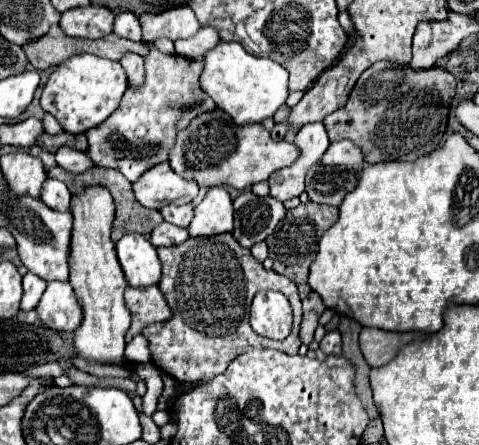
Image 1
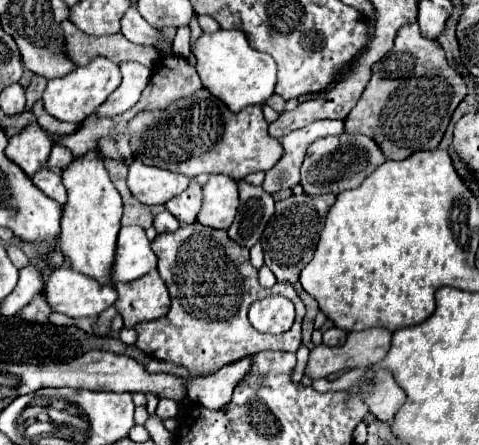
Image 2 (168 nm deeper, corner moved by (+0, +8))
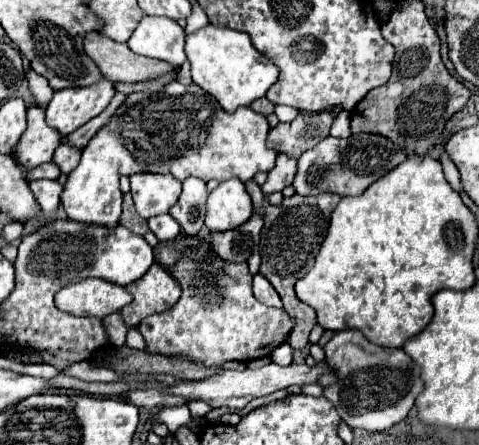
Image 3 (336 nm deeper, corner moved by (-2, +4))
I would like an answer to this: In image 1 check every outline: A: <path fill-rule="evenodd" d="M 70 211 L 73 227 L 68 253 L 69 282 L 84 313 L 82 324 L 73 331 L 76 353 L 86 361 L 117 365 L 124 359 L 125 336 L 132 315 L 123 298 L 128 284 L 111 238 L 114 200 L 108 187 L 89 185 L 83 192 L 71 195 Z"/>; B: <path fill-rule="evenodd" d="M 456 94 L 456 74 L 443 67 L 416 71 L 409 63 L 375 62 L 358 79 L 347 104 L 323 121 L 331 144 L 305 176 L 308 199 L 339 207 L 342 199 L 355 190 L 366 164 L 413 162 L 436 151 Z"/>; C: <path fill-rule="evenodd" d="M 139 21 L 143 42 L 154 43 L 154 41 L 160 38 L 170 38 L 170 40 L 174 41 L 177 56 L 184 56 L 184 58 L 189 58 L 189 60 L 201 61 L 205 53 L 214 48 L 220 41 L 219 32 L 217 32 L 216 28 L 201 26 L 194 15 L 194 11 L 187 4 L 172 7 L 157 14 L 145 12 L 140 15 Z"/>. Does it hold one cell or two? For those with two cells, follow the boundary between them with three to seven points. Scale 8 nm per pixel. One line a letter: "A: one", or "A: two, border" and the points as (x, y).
A: one
B: two, border (331, 142), (344, 138), (353, 141), (361, 149), (363, 160), (366, 163)
C: two, border (201, 26), (190, 37), (178, 38), (174, 41)

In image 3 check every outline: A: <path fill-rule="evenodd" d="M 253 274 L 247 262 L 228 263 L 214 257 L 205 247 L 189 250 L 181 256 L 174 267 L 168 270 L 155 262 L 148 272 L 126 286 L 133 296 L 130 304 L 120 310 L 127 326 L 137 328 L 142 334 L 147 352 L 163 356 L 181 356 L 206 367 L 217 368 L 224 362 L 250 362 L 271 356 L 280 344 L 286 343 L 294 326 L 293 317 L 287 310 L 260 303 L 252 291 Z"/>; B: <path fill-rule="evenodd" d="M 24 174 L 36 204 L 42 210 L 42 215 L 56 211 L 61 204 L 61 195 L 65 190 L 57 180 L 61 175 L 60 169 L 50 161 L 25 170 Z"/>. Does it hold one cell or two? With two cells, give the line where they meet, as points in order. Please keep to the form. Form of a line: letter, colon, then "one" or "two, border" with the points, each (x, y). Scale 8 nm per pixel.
A: two, border (168, 270), (180, 284), (181, 293), (179, 297), (167, 309), (148, 315), (137, 327)
B: two, border (56, 179), (38, 178), (29, 183)

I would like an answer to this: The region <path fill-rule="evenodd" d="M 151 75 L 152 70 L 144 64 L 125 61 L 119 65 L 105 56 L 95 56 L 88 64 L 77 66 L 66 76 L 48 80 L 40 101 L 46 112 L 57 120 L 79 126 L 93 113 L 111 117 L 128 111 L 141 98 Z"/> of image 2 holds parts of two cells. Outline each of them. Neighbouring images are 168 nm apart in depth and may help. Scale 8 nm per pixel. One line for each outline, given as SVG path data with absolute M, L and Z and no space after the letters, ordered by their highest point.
M95 56L84 66L77 66L62 78L47 81L44 94L40 100L48 114L57 120L81 125L88 116L96 113L96 109L108 99L108 96L120 86L121 71L119 64L105 56Z
M125 61L119 65L121 83L108 99L96 109L96 115L102 117L117 116L128 111L141 98L142 91L150 81L152 70L144 64Z

